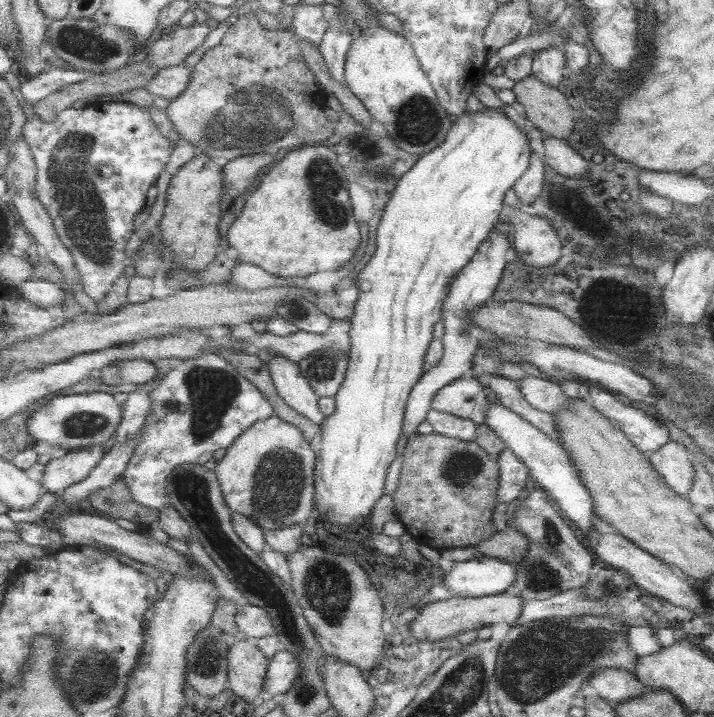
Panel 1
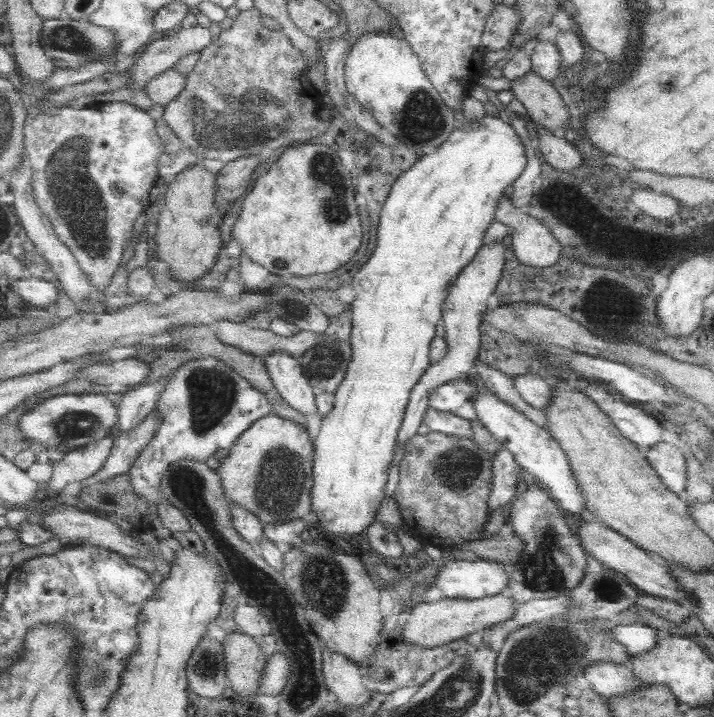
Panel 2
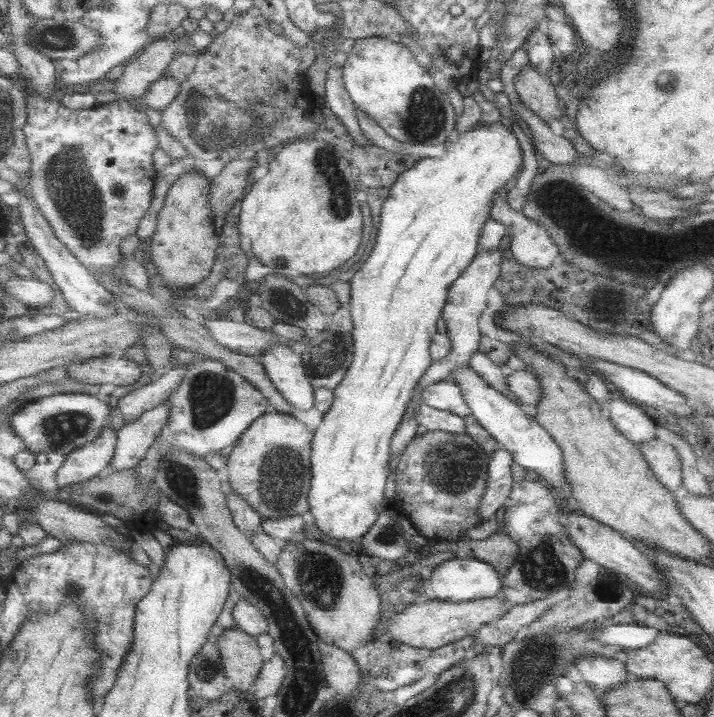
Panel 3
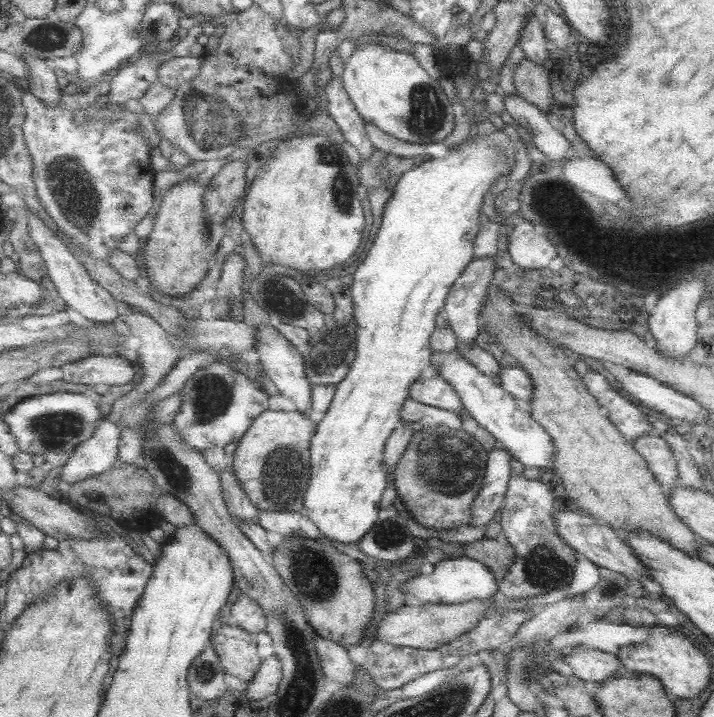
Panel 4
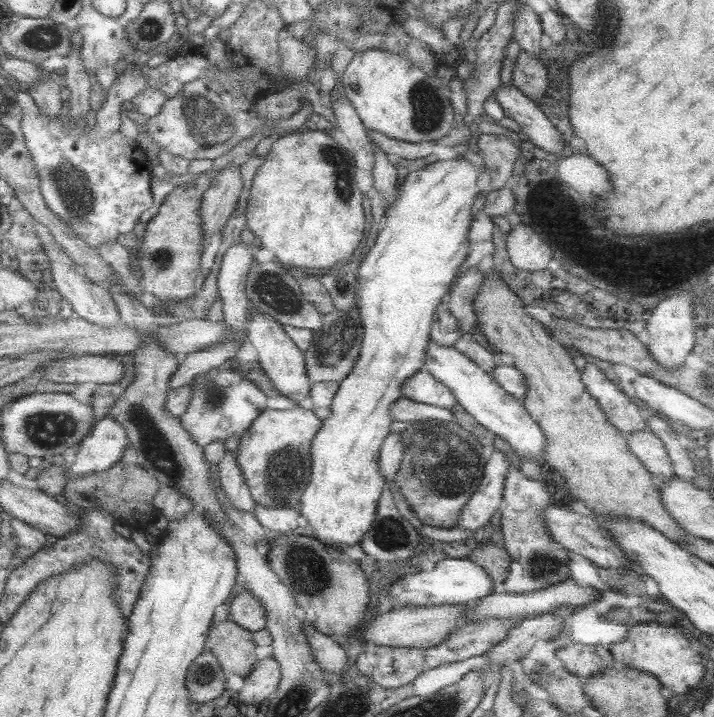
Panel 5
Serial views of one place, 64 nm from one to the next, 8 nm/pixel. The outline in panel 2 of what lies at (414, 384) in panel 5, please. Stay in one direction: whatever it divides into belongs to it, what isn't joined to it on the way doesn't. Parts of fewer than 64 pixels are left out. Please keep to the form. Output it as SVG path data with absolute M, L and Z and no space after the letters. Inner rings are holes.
M457 378L457 380L447 382L445 386L435 388L431 392L429 402L431 402L431 408L435 410L457 414L467 420L479 420L477 410L475 410L475 404L477 404L475 396L477 396L475 382Z

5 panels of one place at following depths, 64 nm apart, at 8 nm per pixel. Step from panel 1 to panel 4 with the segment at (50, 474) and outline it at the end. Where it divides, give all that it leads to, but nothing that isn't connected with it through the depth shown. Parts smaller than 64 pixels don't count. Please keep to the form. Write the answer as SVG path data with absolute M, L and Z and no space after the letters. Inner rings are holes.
M103 422L91 440L83 442L63 466L61 478L65 488L87 478L95 478L113 470L119 464L121 456L121 430L119 424Z

